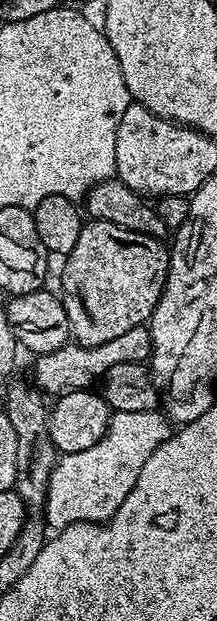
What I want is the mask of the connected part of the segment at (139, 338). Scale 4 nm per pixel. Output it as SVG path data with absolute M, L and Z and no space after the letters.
M146 326L128 329L126 333L121 333L121 337L113 337L113 341L105 341L105 345L82 347L77 342L68 341L61 349L53 349L53 353L34 356L35 379L33 378L33 383L40 391L55 397L65 391L94 388L107 371L113 369L113 365L147 363L150 357L151 333Z

